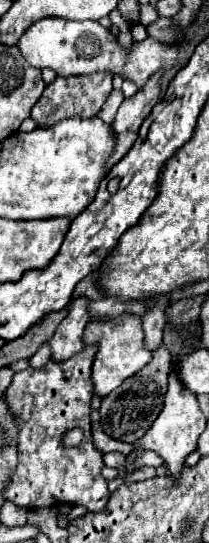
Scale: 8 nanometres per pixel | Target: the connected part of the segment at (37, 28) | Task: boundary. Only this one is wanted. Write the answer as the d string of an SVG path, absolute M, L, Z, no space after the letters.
M44 17L42 21L34 21L34 25L22 33L18 49L30 65L52 69L60 77L108 71L132 81L138 89L142 89L154 73L170 71L178 59L178 45L166 45L154 37L146 37L144 41L132 41L132 47L126 53L118 43L118 37L98 21L62 21L62 17Z

